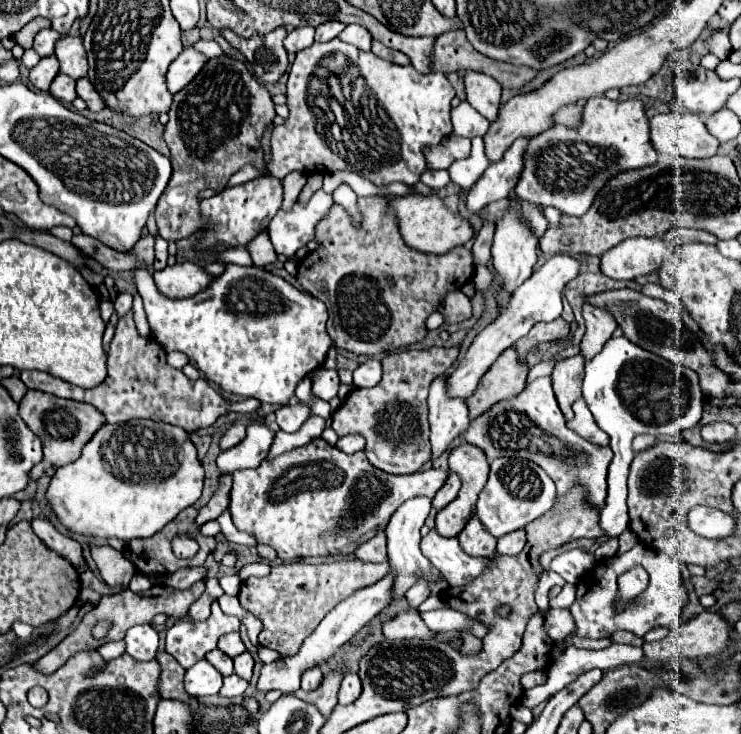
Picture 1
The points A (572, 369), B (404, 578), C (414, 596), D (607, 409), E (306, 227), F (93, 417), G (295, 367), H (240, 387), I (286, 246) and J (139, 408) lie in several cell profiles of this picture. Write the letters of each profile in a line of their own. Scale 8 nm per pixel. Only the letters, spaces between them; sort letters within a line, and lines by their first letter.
A
B
C
D
E I
F
G H
J

